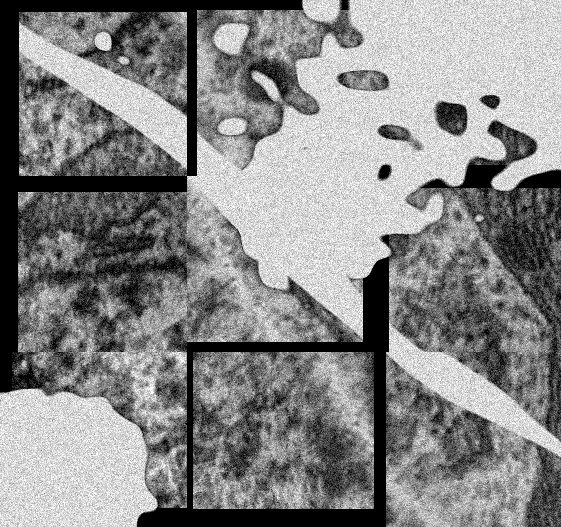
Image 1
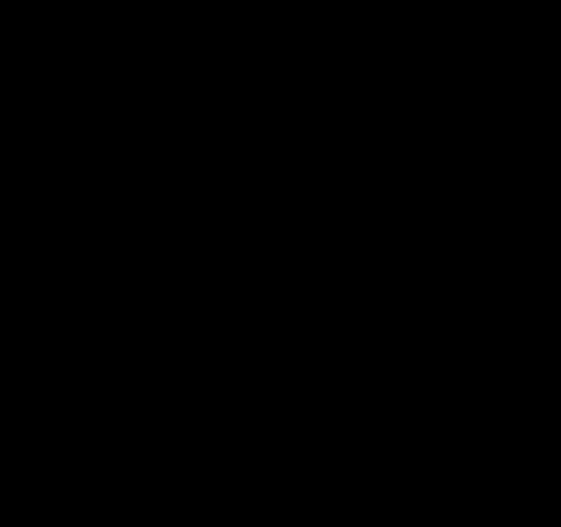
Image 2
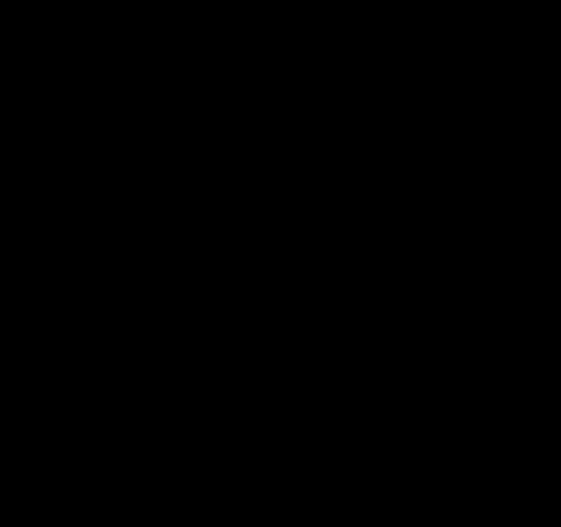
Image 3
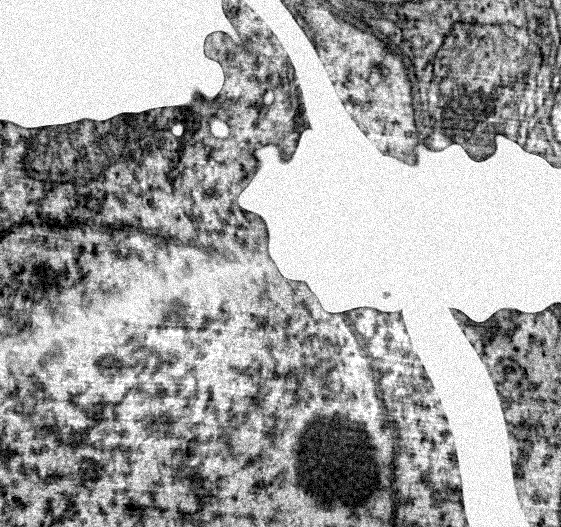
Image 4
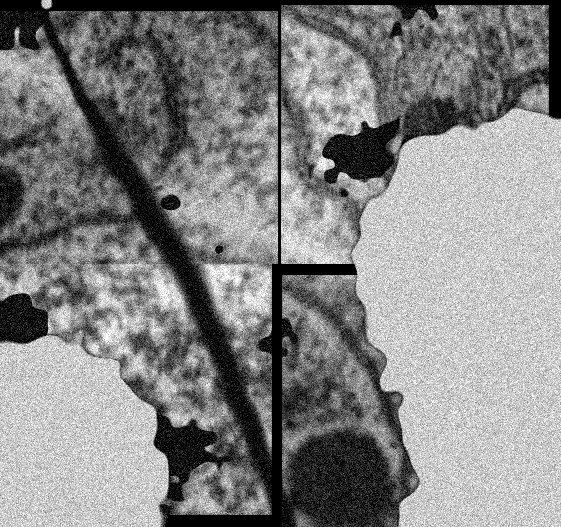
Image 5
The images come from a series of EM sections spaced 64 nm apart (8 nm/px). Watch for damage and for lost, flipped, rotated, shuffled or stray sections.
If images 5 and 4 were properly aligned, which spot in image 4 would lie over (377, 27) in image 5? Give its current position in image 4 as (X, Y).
(410, 22)

